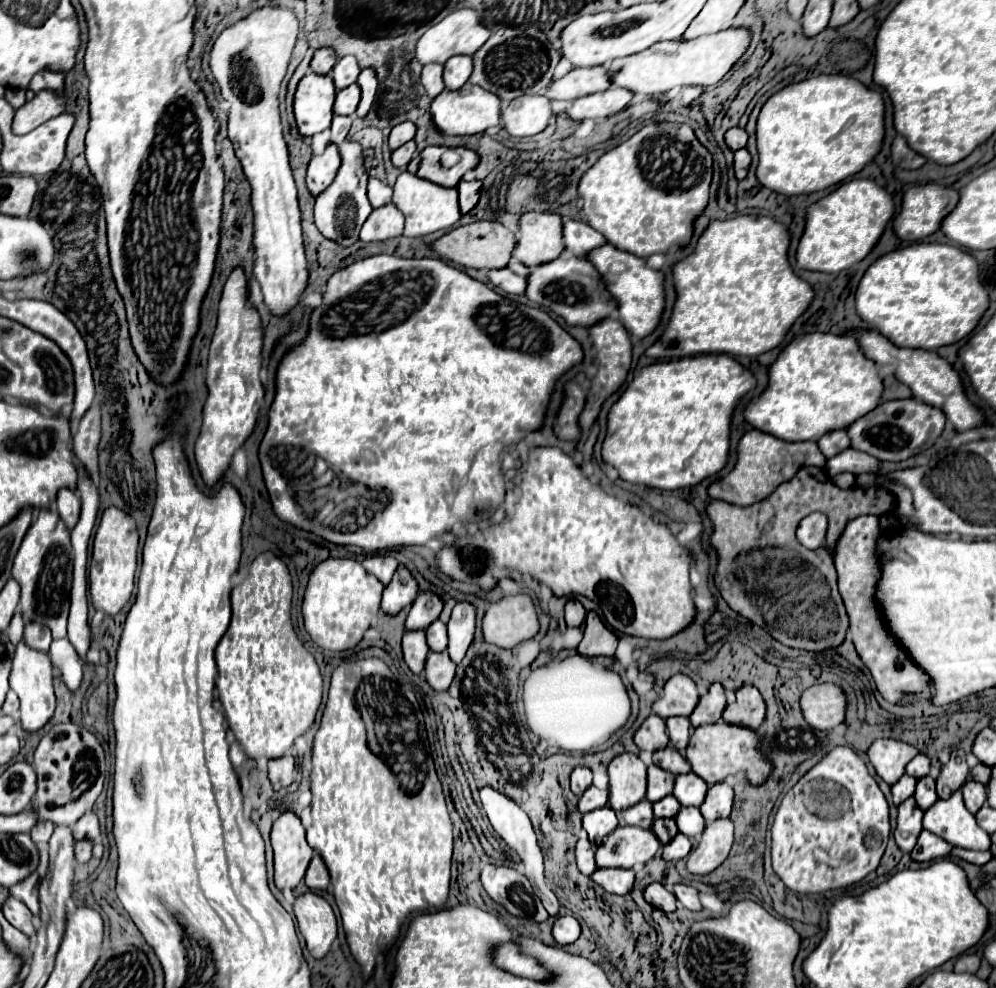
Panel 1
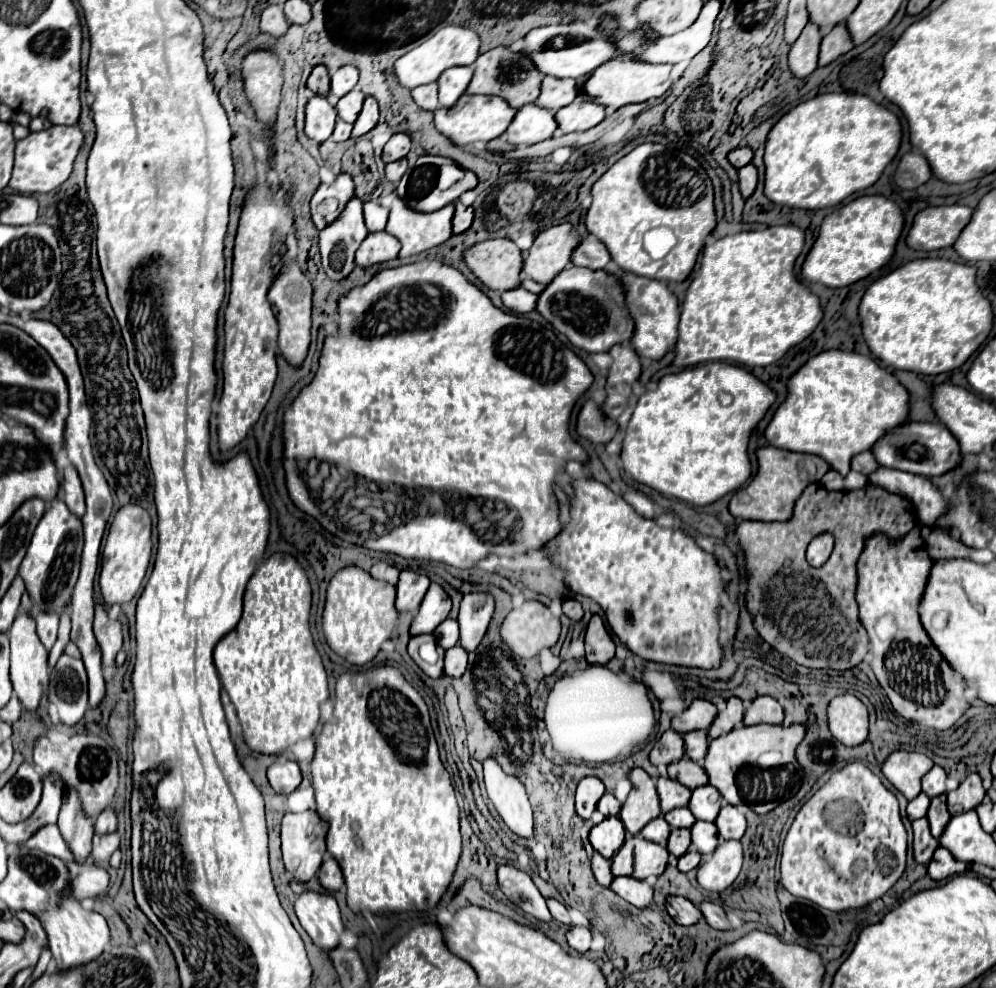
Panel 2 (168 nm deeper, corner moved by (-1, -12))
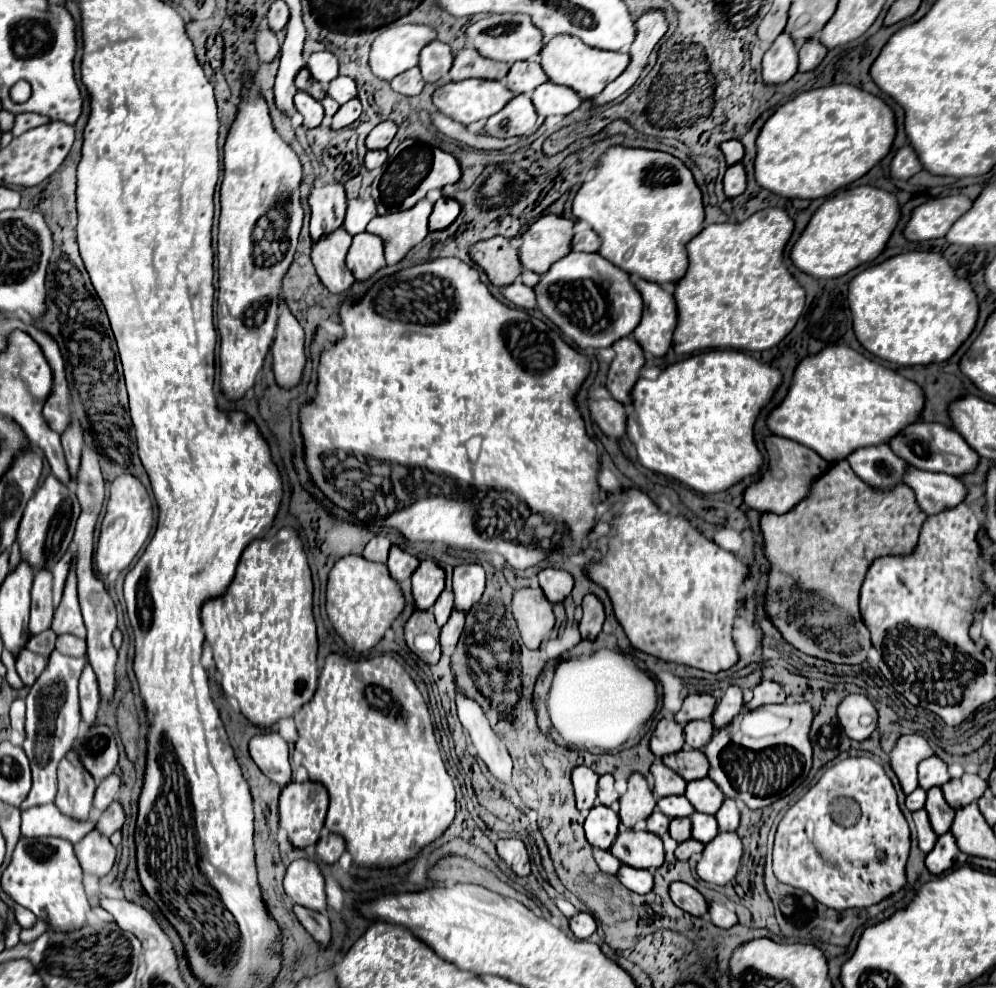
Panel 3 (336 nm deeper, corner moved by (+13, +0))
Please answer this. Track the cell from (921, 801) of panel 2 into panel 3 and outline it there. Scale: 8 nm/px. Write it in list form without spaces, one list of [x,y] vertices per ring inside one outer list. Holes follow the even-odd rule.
[[[918,787],[914,793],[910,793],[910,795],[906,797],[906,807],[908,807],[910,811],[922,809],[924,803],[926,803],[926,791],[924,791],[922,787]]]

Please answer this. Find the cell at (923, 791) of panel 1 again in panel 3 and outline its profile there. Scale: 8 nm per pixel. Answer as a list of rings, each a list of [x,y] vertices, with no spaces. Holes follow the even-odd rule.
[[[934,787],[928,791],[928,801],[926,801],[926,811],[930,815],[930,823],[932,829],[942,835],[950,831],[950,825],[954,821],[954,809],[950,809],[950,805],[946,805],[946,799],[942,797],[942,789]]]

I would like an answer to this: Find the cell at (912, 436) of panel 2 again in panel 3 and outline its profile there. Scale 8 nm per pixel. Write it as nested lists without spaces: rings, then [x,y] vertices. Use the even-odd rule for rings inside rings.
[[[918,421],[914,425],[908,425],[900,435],[896,435],[890,441],[890,447],[894,449],[896,455],[900,455],[912,467],[922,469],[922,471],[936,471],[936,473],[948,473],[948,475],[962,477],[966,473],[974,473],[980,463],[980,455],[974,453],[970,445],[966,445],[966,439],[956,429],[948,429],[940,423]]]

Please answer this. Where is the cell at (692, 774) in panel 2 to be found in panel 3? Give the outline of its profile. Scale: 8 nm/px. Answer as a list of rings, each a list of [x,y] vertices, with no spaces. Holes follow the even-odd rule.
[[[690,749],[690,751],[678,751],[678,753],[672,753],[672,755],[666,755],[664,757],[664,763],[674,769],[680,777],[684,777],[686,781],[696,781],[696,779],[702,779],[708,775],[708,767],[710,763],[706,761],[706,755],[702,751],[696,751],[696,749]]]

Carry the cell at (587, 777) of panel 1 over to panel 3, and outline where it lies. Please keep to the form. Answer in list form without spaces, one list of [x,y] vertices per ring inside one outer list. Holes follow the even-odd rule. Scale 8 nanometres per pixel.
[[[576,767],[572,771],[572,785],[576,793],[576,807],[582,815],[588,815],[588,809],[594,807],[596,789],[598,789],[598,773],[590,767]]]

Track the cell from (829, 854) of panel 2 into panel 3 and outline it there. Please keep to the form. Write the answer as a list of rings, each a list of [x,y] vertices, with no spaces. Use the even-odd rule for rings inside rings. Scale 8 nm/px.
[[[848,757],[830,767],[820,781],[796,801],[780,821],[774,841],[774,875],[780,883],[788,883],[796,889],[808,891],[822,905],[842,913],[846,909],[864,909],[884,901],[902,887],[906,887],[906,863],[910,855],[910,825],[898,807],[896,789],[886,775],[884,767],[870,757]],[[834,799],[852,799],[860,805],[862,817],[856,825],[844,821],[844,813],[850,813],[852,805]]]

